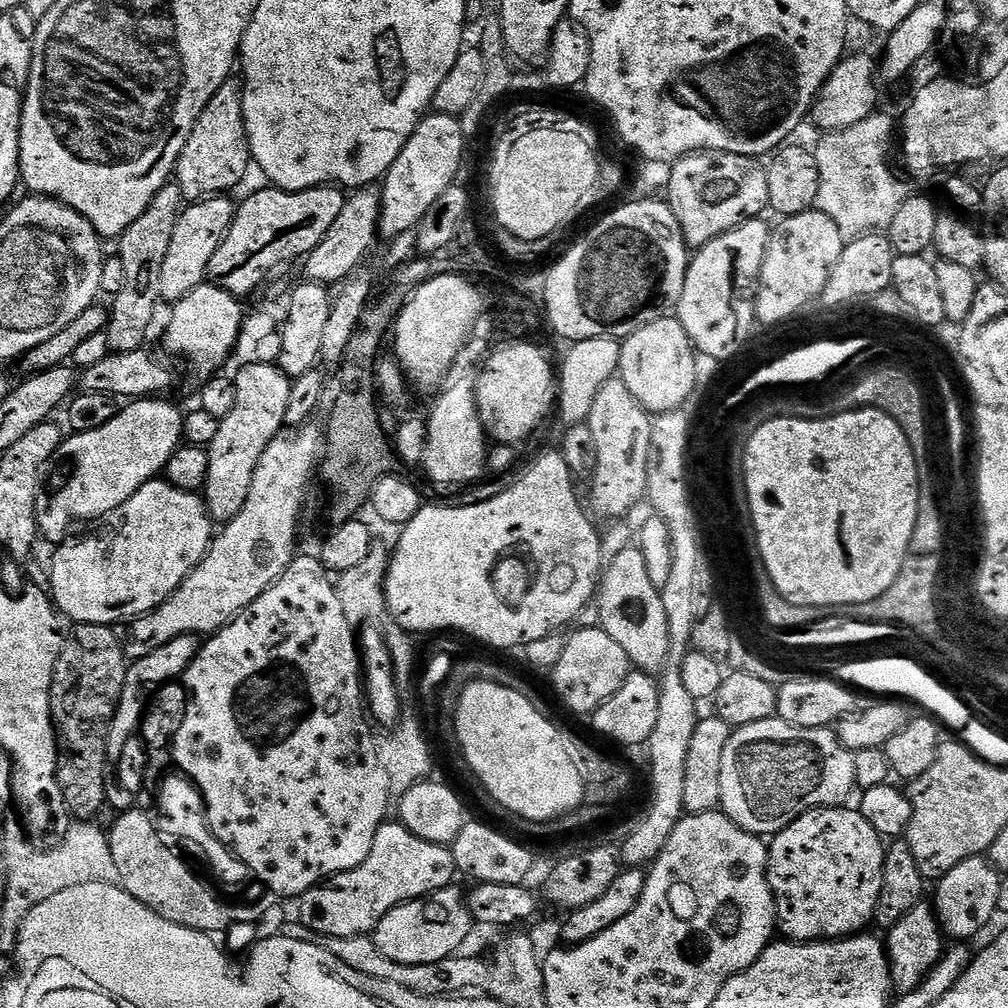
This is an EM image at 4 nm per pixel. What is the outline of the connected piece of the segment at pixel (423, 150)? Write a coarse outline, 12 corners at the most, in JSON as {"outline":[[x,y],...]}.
{"outline":[[425,115],[384,175],[381,237],[415,229],[457,183],[457,117]]}

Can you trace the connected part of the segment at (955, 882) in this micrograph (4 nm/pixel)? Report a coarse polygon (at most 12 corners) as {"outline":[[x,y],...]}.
{"outline":[[966,858],[935,881],[941,933],[968,942],[997,915],[1001,873]]}

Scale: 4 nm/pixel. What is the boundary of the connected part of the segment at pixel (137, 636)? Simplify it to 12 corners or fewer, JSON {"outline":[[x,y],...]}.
{"outline":[[289,427],[246,506],[155,610],[127,621],[135,662],[215,634],[297,555],[322,432]]}

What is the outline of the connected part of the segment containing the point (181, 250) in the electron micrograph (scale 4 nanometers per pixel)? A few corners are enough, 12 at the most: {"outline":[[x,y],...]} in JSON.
{"outline":[[228,198],[181,211],[156,287],[161,301],[205,283],[237,205]]}

